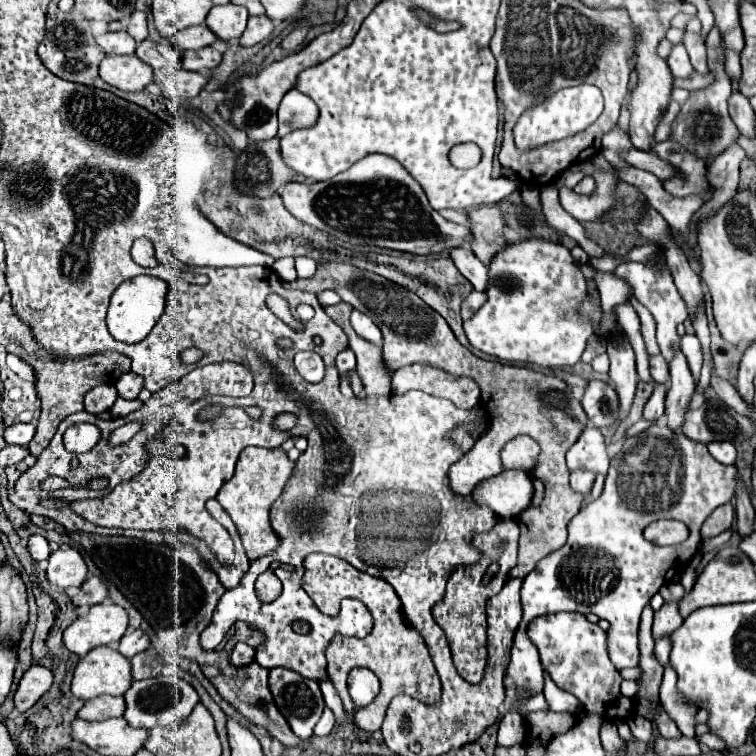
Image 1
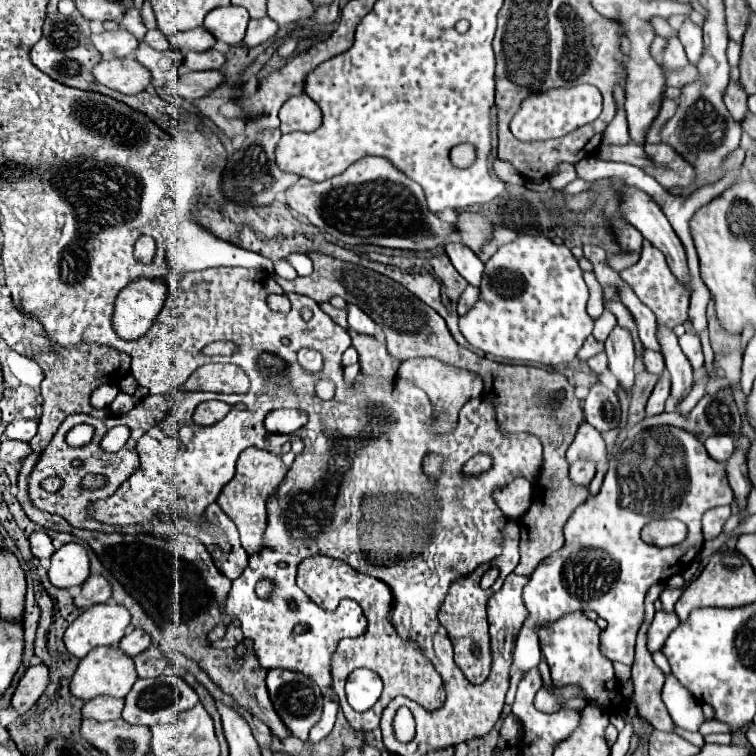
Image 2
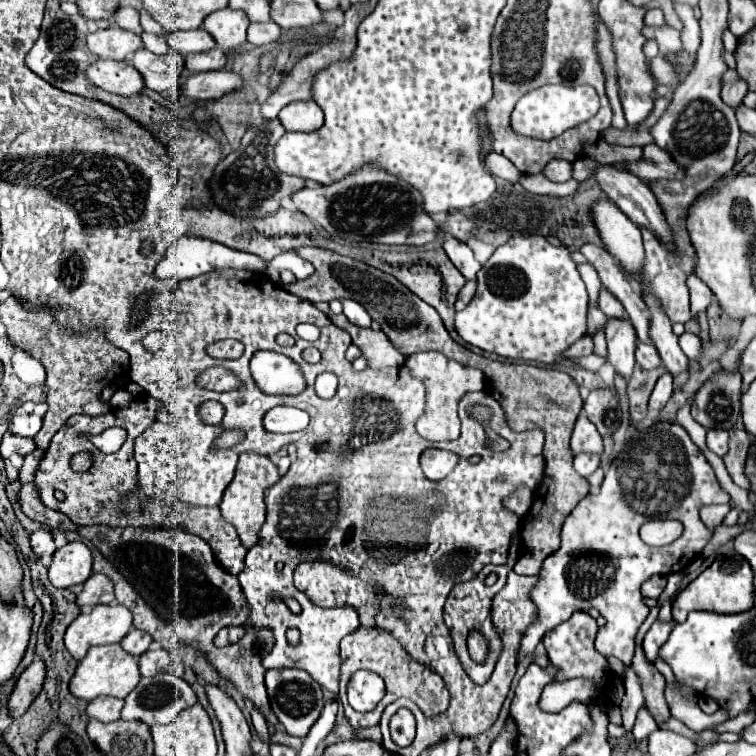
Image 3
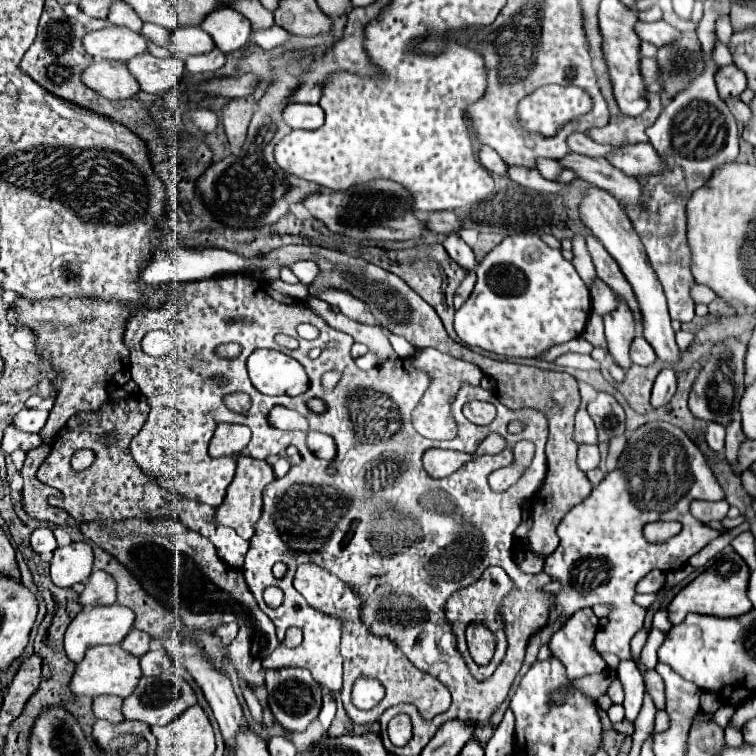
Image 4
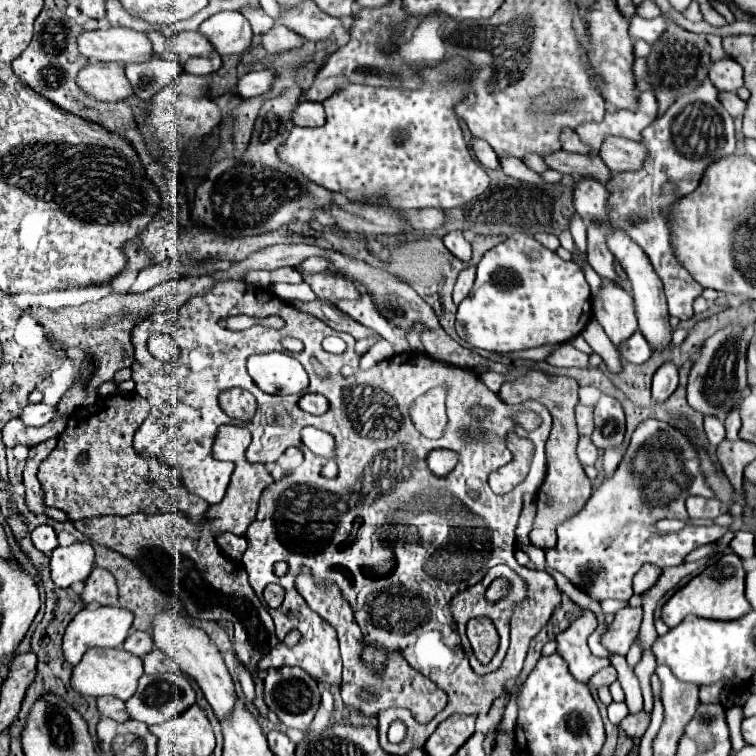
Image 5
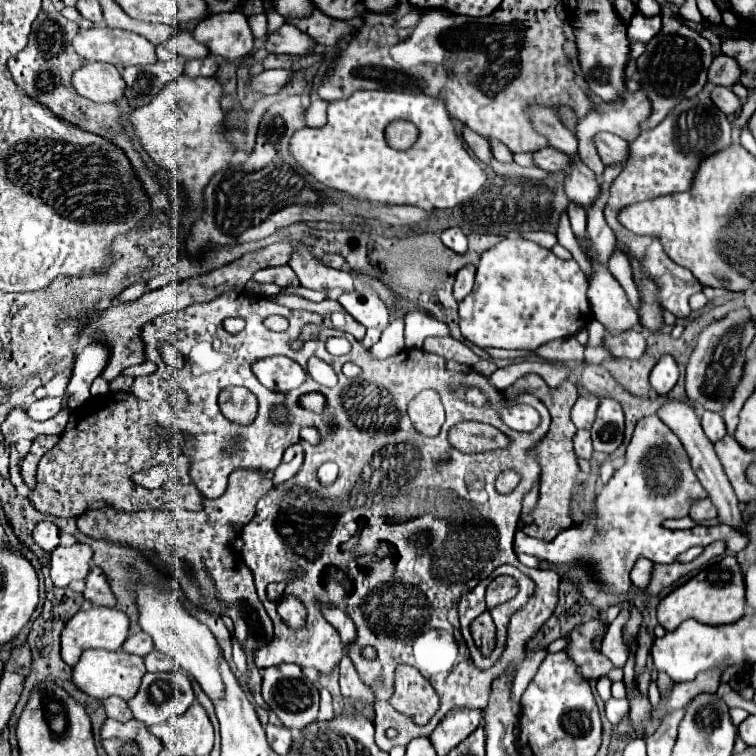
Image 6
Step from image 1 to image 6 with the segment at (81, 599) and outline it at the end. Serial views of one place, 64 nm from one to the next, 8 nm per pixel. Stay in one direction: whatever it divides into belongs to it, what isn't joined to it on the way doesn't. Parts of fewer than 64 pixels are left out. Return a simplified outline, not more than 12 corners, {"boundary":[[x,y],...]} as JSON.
{"boundary":[[102,568],[86,578],[84,598],[94,606],[116,606],[114,592]]}

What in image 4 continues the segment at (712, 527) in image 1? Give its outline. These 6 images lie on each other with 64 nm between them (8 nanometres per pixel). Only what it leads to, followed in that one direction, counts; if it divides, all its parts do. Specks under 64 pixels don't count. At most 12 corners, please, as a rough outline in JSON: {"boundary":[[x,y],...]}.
{"boundary":[[692,502],[692,514],[708,524],[724,520],[728,502]]}

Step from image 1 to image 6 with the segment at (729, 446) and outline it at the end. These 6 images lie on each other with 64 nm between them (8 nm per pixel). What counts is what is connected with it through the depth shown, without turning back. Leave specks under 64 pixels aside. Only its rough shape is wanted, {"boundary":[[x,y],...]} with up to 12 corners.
{"boundary":[[716,412],[702,414],[702,428],[712,444],[726,436]]}

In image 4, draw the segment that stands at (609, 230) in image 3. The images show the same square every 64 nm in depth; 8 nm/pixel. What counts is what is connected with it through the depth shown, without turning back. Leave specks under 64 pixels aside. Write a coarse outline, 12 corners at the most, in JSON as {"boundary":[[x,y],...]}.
{"boundary":[[592,186],[582,222],[634,288],[644,338],[680,360],[666,298],[624,208]]}

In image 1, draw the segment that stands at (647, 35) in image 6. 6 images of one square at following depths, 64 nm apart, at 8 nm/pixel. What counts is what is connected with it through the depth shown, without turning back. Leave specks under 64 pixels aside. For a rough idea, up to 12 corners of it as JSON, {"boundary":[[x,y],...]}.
{"boundary":[[674,46],[666,61],[678,78],[694,72],[686,48]]}

